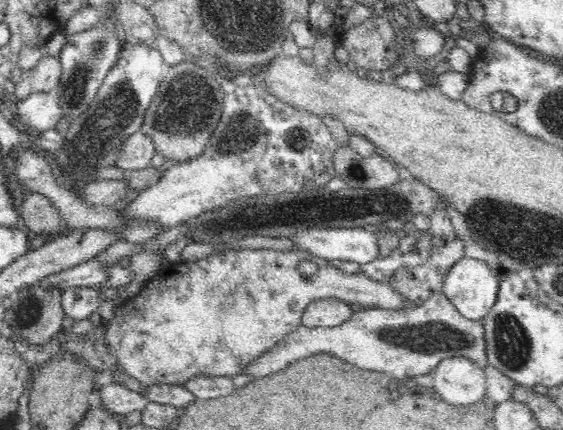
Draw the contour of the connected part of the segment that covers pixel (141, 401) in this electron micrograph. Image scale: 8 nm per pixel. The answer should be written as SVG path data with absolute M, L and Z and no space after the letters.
M112 382L100 389L101 404L113 414L141 412L146 408L148 399L144 395L128 390L123 384Z

